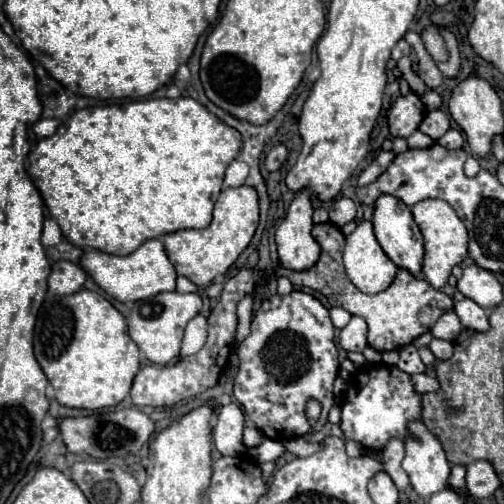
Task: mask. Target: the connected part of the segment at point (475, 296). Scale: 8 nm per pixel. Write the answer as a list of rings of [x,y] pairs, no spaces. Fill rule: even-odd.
[[[467,265],[463,269],[463,277],[457,281],[457,291],[473,299],[483,309],[493,309],[503,301],[501,283],[497,281],[497,277],[477,265]]]

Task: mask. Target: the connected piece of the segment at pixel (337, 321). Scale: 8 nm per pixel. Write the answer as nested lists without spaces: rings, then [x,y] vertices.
[[[333,307],[331,309],[331,321],[337,329],[343,329],[349,323],[349,319],[351,319],[351,313],[345,311],[343,307]]]

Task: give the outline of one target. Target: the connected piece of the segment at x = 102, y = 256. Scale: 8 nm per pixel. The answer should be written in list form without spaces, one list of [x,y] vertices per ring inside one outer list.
[[[149,239],[139,249],[135,249],[131,255],[125,255],[125,257],[109,255],[109,253],[101,253],[101,251],[93,249],[83,255],[81,265],[107,295],[111,295],[113,299],[123,301],[123,303],[149,299],[163,291],[175,291],[177,271],[173,267],[173,263],[169,261],[161,239]]]

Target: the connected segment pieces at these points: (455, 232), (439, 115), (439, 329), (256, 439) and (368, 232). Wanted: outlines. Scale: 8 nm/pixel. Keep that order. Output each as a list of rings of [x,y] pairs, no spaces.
[[[441,199],[419,201],[411,207],[411,213],[413,213],[415,223],[419,225],[423,239],[425,239],[425,257],[423,257],[421,273],[425,275],[429,285],[433,285],[435,289],[441,289],[447,283],[451,269],[469,257],[469,253],[467,253],[467,229],[463,225],[463,221],[457,217],[457,213],[453,211],[453,207]]]
[[[429,111],[419,125],[419,131],[429,135],[433,141],[439,141],[449,131],[449,117],[443,111]]]
[[[449,311],[449,313],[443,313],[443,315],[437,319],[437,323],[431,327],[431,335],[437,337],[437,339],[455,341],[457,335],[461,333],[461,329],[463,329],[463,325],[461,325],[459,317],[457,317],[453,311]]]
[[[245,427],[243,429],[243,443],[245,443],[245,447],[257,447],[257,445],[261,445],[265,441],[265,435],[259,431],[259,429],[255,429],[255,427]]]
[[[361,221],[357,229],[347,237],[343,263],[347,277],[363,293],[385,291],[399,271],[399,267],[377,243],[371,221]]]

